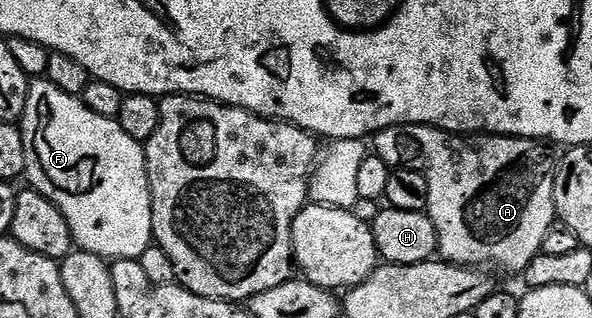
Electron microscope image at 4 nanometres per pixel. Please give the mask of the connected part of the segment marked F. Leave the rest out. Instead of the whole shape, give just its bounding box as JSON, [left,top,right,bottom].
[19,77,154,261]

